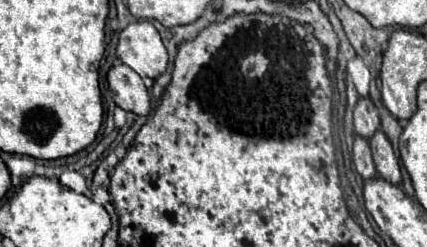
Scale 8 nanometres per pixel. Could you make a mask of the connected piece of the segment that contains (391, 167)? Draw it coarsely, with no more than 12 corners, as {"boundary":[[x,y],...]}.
{"boundary":[[383,132],[371,138],[373,162],[383,180],[399,186],[399,162]]}

